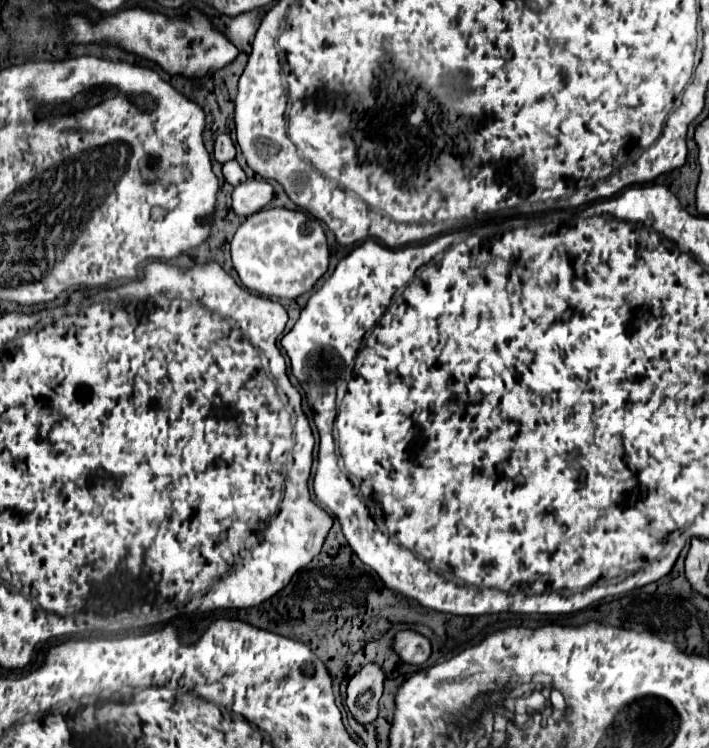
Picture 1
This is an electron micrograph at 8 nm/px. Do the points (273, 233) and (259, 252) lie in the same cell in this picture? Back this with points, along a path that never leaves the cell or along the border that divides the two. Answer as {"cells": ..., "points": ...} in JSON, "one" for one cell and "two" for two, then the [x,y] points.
{"cells":"one","points":[[262,240]]}

